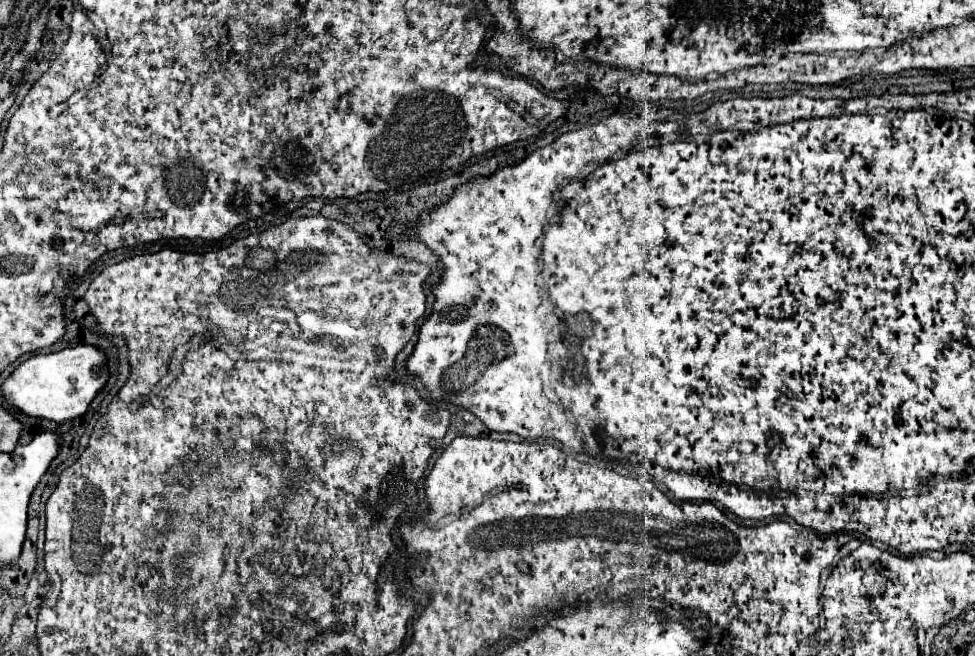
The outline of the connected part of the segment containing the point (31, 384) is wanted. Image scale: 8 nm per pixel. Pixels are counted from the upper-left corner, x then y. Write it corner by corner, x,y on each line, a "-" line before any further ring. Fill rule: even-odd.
74,346
74,348
64,348
64,350
52,352
52,354
36,354
36,356
28,358
26,362
22,362
4,380
4,384
2,384
2,396
8,400
8,404
12,408
16,408
18,412
22,412
26,416
46,418
46,420
54,420
54,422
62,424
62,422
68,422
68,420
84,416
84,412
88,410
88,406
94,400
94,396
106,384
108,372
106,372
104,362
106,362
104,352
96,350
94,346

